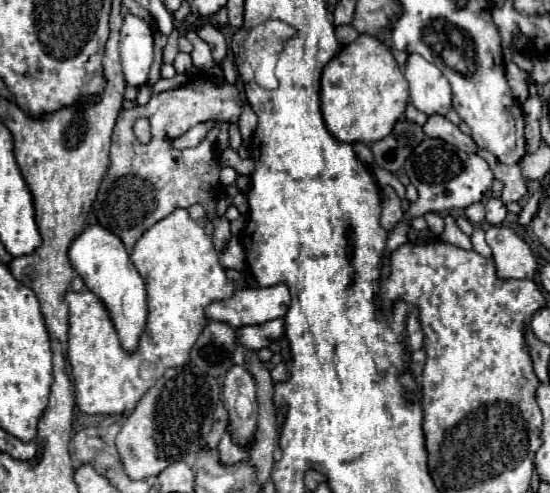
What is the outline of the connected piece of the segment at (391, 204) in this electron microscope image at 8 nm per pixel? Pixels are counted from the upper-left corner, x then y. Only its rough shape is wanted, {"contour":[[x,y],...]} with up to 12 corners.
{"contour":[[381,187],[381,225],[391,231],[403,221],[393,187]]}

